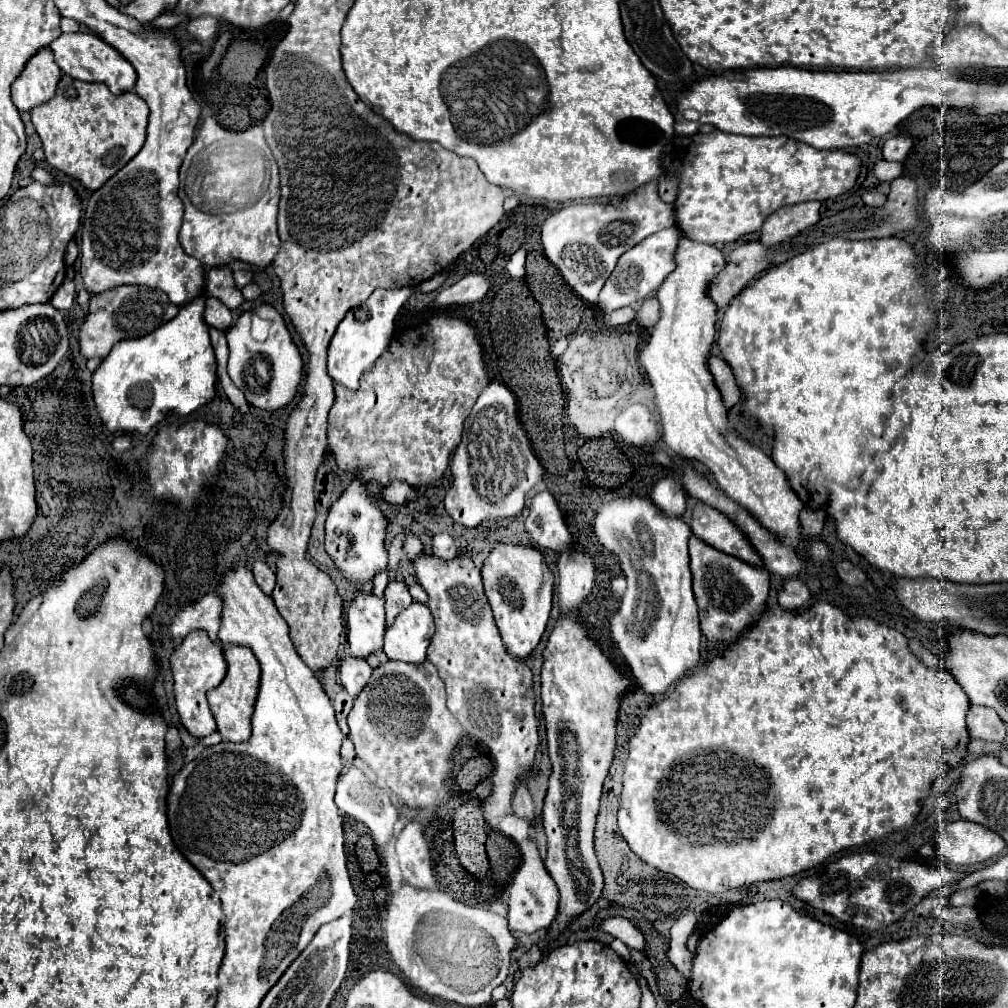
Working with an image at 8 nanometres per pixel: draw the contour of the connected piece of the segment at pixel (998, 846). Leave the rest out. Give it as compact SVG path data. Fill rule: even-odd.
M953 821L933 835L935 850L946 863L977 865L993 861L1005 849L1001 835L973 821Z

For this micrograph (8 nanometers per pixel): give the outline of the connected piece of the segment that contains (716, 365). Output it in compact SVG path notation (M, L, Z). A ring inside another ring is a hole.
M715 355L709 357L709 371L715 379L715 385L717 389L721 391L723 395L723 403L727 409L733 407L733 403L739 401L739 387L735 383L735 377L731 375L731 369L729 367L723 367L723 361Z

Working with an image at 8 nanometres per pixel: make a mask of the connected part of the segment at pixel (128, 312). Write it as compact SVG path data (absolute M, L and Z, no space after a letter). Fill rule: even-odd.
M121 285L117 289L97 293L91 297L89 315L79 331L81 355L85 359L91 357L105 359L117 341L143 337L161 327L163 323L167 323L169 319L173 319L177 311L179 307L171 303L161 289L151 289L145 285Z

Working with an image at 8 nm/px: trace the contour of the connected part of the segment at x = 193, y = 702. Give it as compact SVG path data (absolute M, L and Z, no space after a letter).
M191 631L183 639L183 643L173 651L171 669L173 669L173 681L175 681L177 711L179 711L179 717L185 725L185 729L195 737L205 737L205 735L211 735L213 731L217 731L205 693L209 689L217 687L227 673L227 663L225 663L221 639L211 641L205 631Z

